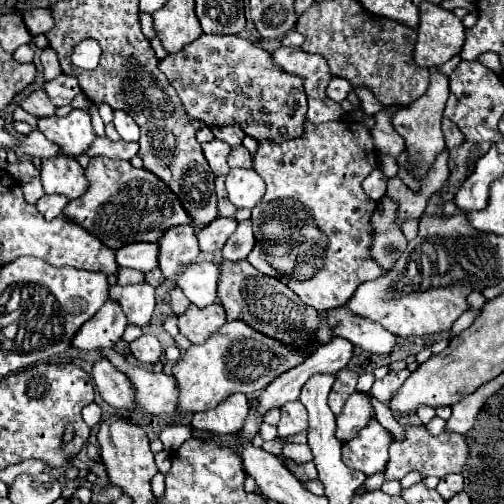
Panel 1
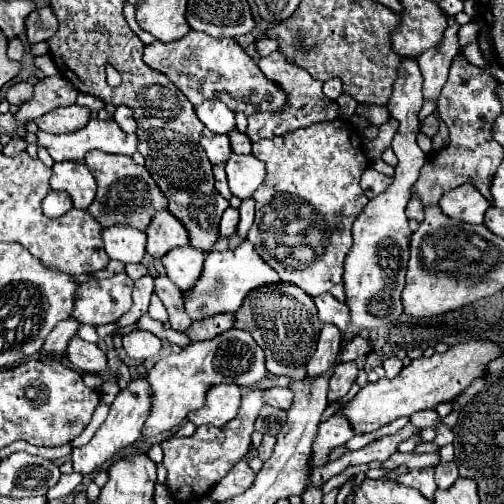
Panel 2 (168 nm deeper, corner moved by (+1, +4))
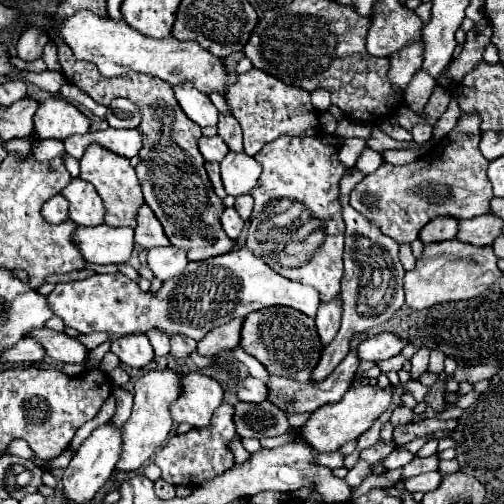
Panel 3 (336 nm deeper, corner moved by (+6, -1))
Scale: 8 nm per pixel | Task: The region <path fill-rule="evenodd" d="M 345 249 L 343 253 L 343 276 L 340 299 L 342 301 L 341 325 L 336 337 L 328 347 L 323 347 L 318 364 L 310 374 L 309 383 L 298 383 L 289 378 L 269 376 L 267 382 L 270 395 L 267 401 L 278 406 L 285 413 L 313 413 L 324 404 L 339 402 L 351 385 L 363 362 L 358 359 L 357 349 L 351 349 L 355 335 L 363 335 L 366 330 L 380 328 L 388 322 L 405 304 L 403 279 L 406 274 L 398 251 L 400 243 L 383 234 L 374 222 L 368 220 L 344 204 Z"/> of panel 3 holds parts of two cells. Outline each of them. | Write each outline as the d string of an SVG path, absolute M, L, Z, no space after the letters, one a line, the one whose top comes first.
M344 204L345 249L343 253L343 276L340 299L342 301L341 325L336 337L328 347L323 347L318 364L310 374L310 385L323 382L350 353L351 340L366 330L380 328L405 304L403 279L406 274L398 251L400 243L383 234L374 222L368 220Z
M351 349L350 353L340 362L339 366L332 371L332 374L316 385L310 385L310 383L298 383L289 378L282 378L280 376L269 376L270 379L267 382L270 395L267 401L272 402L275 406L278 406L280 410L285 413L298 413L304 412L313 413L317 408L324 406L324 404L331 404L333 402L339 402L351 385L354 384L353 378L357 371L360 370L363 362L358 359L357 349Z

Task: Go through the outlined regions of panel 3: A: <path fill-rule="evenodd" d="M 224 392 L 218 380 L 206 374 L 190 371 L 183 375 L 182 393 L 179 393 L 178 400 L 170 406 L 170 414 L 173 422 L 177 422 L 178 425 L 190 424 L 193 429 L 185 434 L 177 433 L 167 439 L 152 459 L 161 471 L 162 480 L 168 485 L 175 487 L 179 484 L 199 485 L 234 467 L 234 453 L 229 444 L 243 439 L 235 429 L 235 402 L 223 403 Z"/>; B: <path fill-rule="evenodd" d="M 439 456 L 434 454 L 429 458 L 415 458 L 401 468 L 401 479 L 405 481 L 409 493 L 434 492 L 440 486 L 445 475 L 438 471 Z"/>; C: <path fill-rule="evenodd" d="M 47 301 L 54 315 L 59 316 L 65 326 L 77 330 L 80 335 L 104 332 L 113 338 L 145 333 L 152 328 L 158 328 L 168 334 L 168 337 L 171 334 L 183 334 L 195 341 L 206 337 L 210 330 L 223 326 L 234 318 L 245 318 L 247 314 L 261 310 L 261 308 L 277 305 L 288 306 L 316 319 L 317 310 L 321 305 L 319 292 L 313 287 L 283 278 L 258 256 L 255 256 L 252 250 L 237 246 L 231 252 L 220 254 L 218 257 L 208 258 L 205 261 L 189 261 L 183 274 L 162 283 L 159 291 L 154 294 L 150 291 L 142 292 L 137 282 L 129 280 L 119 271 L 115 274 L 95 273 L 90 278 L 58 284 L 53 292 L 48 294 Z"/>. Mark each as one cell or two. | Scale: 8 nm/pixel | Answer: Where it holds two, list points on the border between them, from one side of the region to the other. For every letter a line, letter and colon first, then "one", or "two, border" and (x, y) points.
A: two, border (223, 403), (213, 412), (211, 421), (207, 426), (193, 428)
B: two, border (436, 469), (425, 471), (404, 480)
C: one

